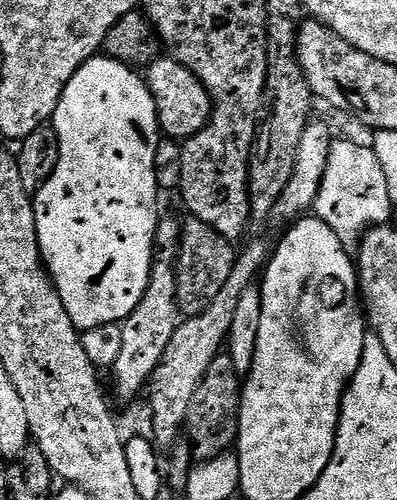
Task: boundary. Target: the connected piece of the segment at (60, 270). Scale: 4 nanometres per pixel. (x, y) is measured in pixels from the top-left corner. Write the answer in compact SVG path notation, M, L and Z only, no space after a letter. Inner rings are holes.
M106 56L90 58L86 64L69 80L65 92L55 109L53 119L55 135L59 137L59 159L57 168L45 179L42 186L34 191L35 219L37 220L37 236L39 237L39 250L43 254L43 265L51 276L61 300L65 304L65 312L69 312L69 320L73 320L75 329L82 332L92 330L101 324L122 324L125 319L141 304L141 296L145 296L145 288L149 284L151 275L151 259L155 256L155 233L161 217L159 211L159 197L161 191L158 186L154 153L157 152L161 139L155 97L147 86L147 79L138 69L121 64L117 60Z

